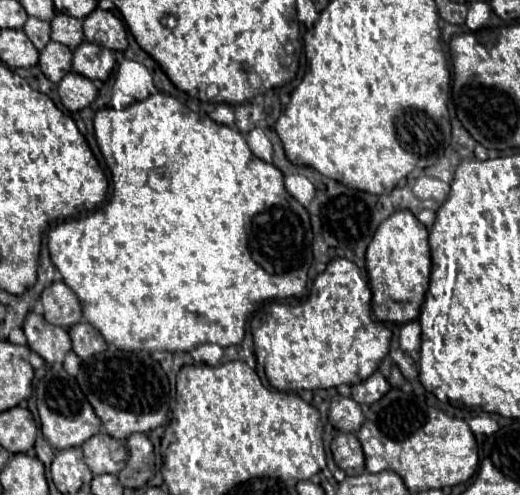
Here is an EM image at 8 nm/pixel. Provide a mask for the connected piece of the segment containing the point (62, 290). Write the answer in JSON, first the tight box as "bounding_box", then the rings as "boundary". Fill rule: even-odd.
{"bounding_box":[42,281,82,329],"boundary":[[[54,281],[42,291],[42,305],[46,321],[64,329],[70,329],[82,317],[78,297],[64,281]]]}

